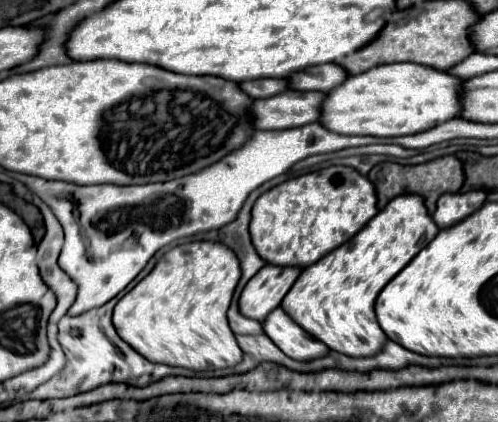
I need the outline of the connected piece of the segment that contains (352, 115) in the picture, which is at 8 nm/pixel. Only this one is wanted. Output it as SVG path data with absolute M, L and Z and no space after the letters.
M420 63L378 65L332 89L324 101L320 121L342 135L398 137L420 133L460 115L462 85L464 79Z

